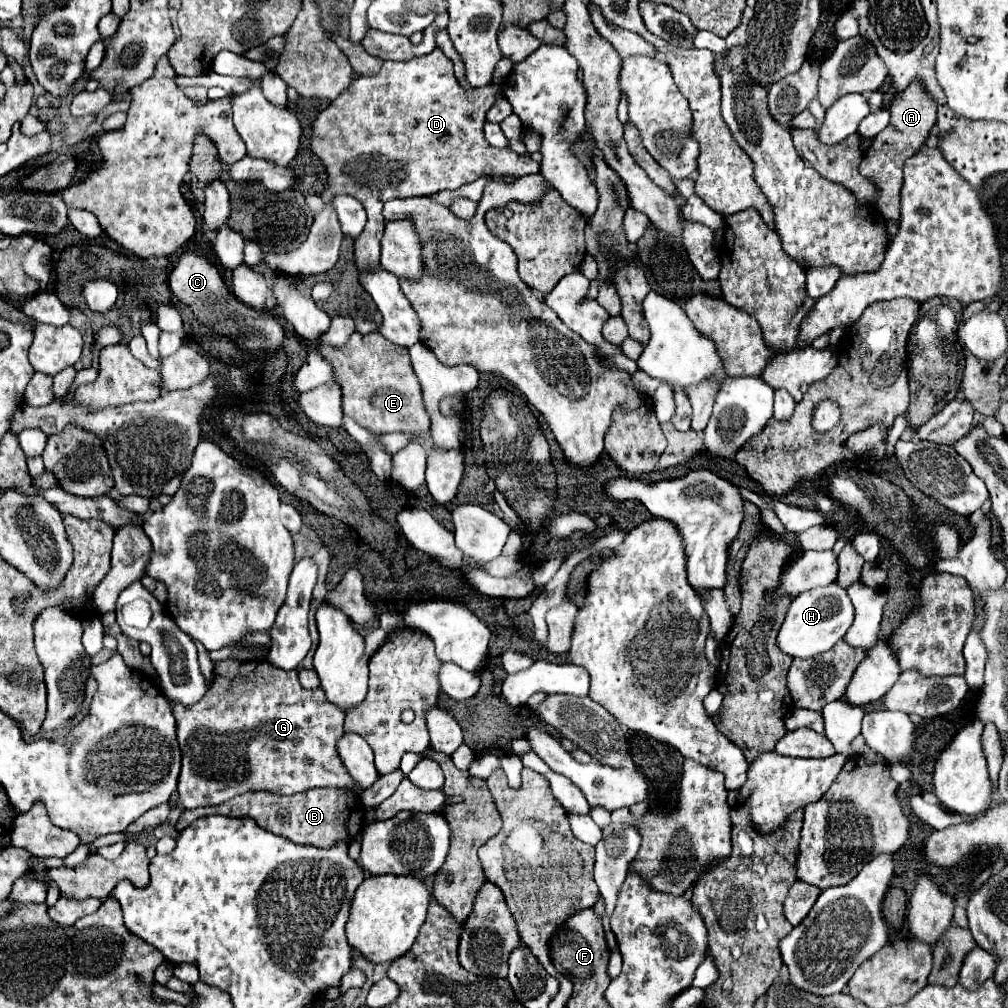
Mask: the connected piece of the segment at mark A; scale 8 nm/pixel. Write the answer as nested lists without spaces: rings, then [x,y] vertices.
[[[909,85],[909,89],[905,89],[905,93],[901,93],[901,97],[893,99],[889,111],[891,111],[891,123],[887,125],[887,129],[883,129],[873,139],[871,147],[867,149],[867,153],[859,165],[859,173],[877,187],[877,201],[875,201],[877,211],[887,221],[897,223],[901,187],[903,187],[903,165],[909,157],[913,157],[921,149],[921,145],[925,145],[929,131],[935,125],[937,105],[933,105],[933,99],[927,97],[927,93],[925,93],[925,89],[921,89],[921,85]]]

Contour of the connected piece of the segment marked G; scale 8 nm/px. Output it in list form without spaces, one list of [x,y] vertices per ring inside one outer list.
[[[219,661],[213,669],[213,685],[207,695],[189,709],[181,709],[173,703],[177,719],[177,741],[183,753],[183,767],[179,775],[179,801],[185,809],[197,809],[203,805],[221,805],[247,791],[269,791],[277,795],[293,795],[315,787],[349,789],[349,793],[361,795],[361,789],[353,789],[349,773],[337,757],[337,737],[343,731],[345,713],[333,709],[319,689],[301,689],[297,671],[283,671],[269,661]]]

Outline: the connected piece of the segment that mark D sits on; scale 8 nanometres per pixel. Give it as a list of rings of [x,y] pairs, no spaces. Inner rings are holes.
[[[435,49],[425,57],[415,57],[403,63],[383,61],[381,69],[375,75],[353,79],[349,89],[335,101],[331,101],[325,111],[321,111],[321,115],[313,123],[311,153],[321,159],[329,175],[329,187],[323,191],[323,199],[333,197],[337,193],[349,193],[363,203],[369,217],[361,239],[355,241],[355,259],[361,271],[379,263],[379,243],[385,225],[381,209],[385,201],[433,195],[445,189],[459,189],[461,185],[473,183],[485,175],[523,177],[539,173],[539,163],[531,157],[519,155],[511,149],[493,149],[487,145],[483,137],[485,115],[501,97],[503,89],[493,83],[481,89],[461,87],[453,73],[453,61],[441,49]],[[361,153],[369,153],[371,157],[361,159]]]

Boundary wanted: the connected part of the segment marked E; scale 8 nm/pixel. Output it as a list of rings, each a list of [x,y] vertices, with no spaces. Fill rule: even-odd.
[[[353,333],[345,345],[333,347],[319,343],[317,351],[333,367],[335,381],[343,389],[343,411],[365,429],[379,433],[421,433],[429,427],[429,415],[423,407],[421,385],[413,373],[409,351],[393,345],[379,333]]]

